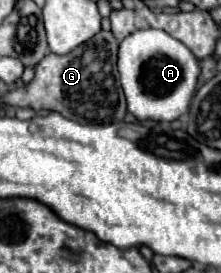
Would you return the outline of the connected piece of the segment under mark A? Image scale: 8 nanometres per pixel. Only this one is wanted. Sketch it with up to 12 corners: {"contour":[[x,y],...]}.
{"contour":[[166,31],[120,41],[118,73],[136,119],[190,107],[200,61]]}

